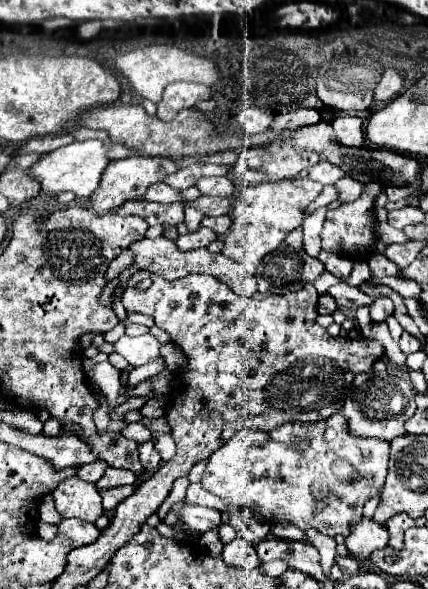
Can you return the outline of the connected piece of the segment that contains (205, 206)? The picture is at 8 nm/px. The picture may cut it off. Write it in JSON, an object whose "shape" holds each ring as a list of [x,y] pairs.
{"shape":[[[201,195],[195,205],[205,213],[205,215],[211,215],[211,217],[219,217],[219,215],[227,215],[229,209],[231,209],[231,199],[227,197],[207,197],[207,195]]]}

